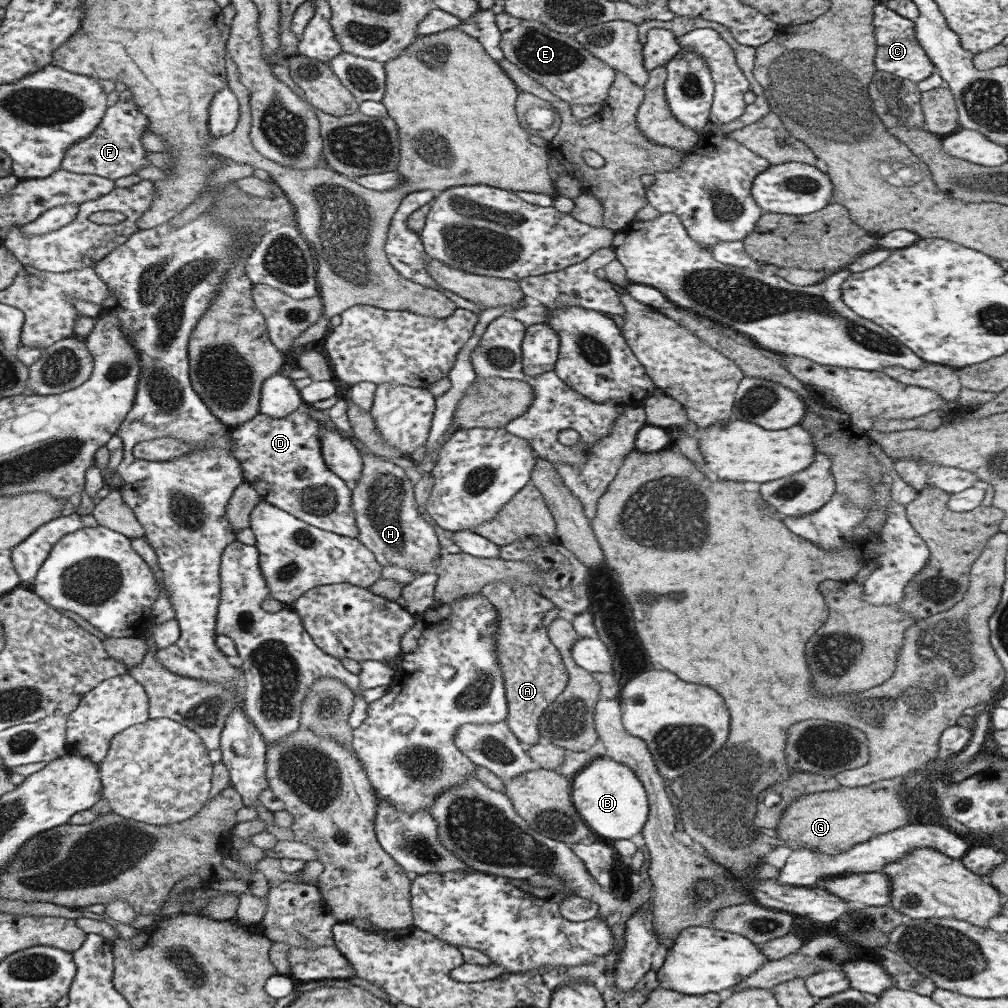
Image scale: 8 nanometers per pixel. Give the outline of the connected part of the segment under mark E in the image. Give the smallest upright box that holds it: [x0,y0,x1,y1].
[495,11,617,105]

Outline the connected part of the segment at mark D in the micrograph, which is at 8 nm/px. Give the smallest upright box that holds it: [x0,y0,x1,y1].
[229,405,359,538]

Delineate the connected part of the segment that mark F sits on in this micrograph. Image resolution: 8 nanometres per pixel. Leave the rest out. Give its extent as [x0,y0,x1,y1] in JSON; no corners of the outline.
[61,100,151,181]

